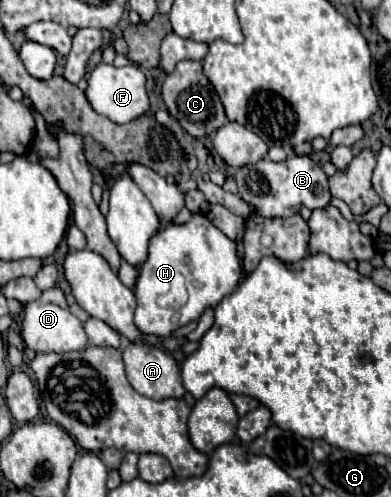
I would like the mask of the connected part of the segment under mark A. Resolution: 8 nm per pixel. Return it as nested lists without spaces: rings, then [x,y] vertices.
[[[133,342],[123,352],[125,372],[131,386],[149,398],[183,398],[185,388],[177,362],[163,350]]]

